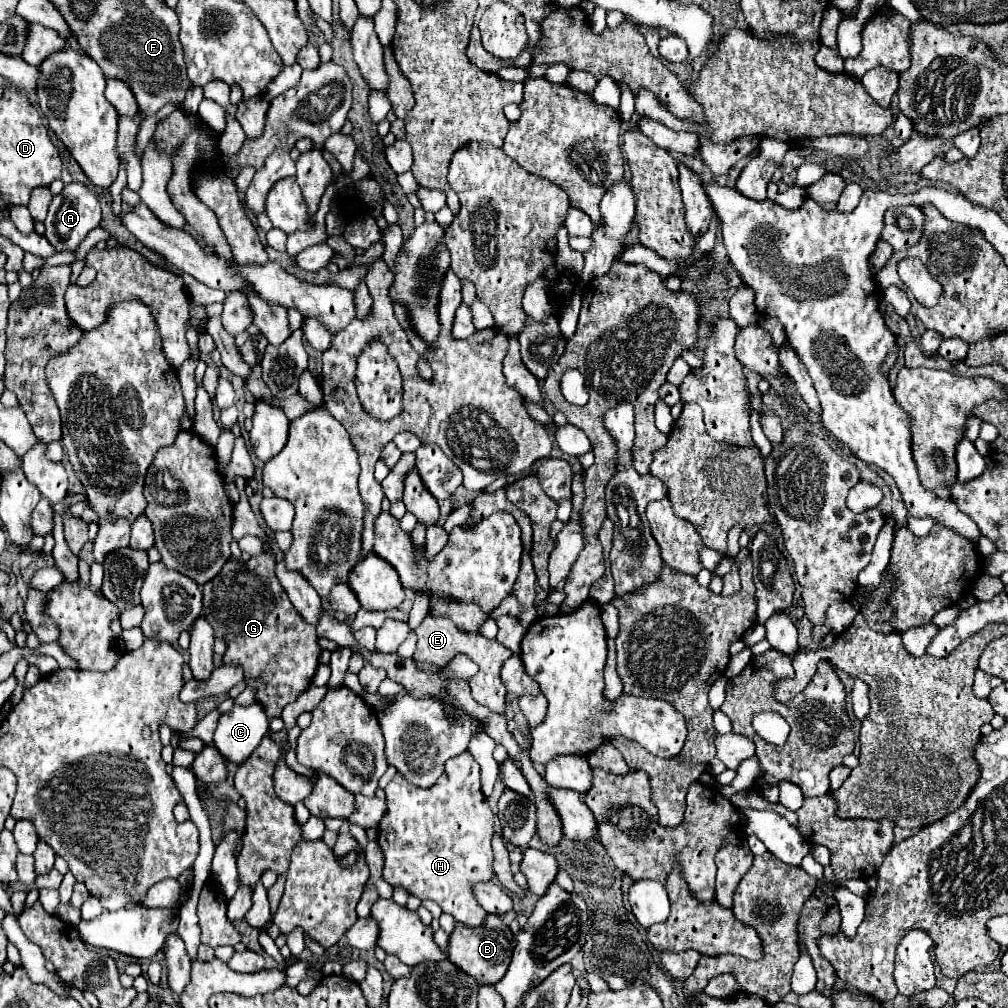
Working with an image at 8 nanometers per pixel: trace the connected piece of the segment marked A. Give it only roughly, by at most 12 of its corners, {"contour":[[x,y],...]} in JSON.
{"contour":[[67,184],[49,206],[45,236],[77,250],[101,222],[97,196]]}

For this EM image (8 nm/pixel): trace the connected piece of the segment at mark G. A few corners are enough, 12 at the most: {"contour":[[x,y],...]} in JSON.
{"contour":[[273,554],[229,560],[203,616],[269,718],[321,656]]}

